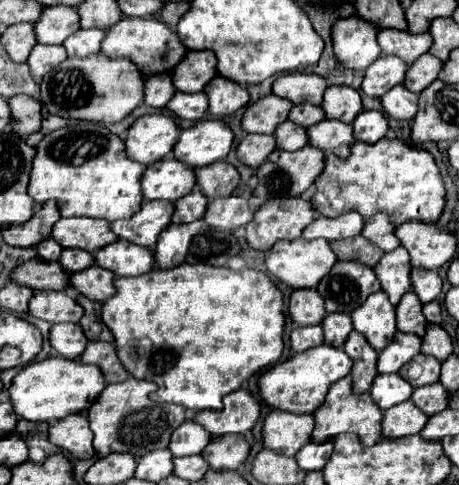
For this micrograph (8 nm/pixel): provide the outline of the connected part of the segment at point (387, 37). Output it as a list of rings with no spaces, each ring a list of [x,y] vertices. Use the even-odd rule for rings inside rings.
[[[379,30],[377,42],[381,46],[383,54],[393,54],[403,58],[403,62],[413,64],[421,54],[429,50],[429,34],[409,34],[405,30]]]

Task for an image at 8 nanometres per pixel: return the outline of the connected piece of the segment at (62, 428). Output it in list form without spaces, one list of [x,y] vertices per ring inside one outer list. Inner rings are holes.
[[[83,414],[67,416],[65,420],[57,420],[49,428],[49,442],[61,450],[65,450],[71,458],[93,458],[93,446],[91,446],[93,434],[89,432],[89,422]]]

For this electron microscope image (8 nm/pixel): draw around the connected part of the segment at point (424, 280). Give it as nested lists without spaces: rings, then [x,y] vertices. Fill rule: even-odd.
[[[425,268],[411,270],[411,286],[417,298],[427,304],[441,294],[441,278],[437,272],[425,272]]]

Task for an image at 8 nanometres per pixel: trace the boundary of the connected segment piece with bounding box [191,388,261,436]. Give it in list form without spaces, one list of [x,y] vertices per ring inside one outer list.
[[[241,388],[225,396],[223,410],[199,412],[191,420],[201,424],[213,436],[243,434],[255,426],[259,418],[259,410],[261,410],[261,404],[249,394],[247,388]]]

